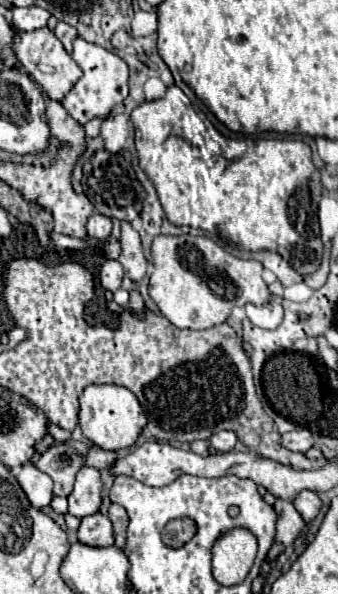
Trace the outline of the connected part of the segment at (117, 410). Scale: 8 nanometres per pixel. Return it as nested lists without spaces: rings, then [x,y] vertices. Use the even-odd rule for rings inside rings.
[[[103,384],[103,386],[87,386],[79,398],[79,426],[89,442],[103,450],[129,450],[141,430],[147,426],[147,416],[133,392],[123,386]]]

